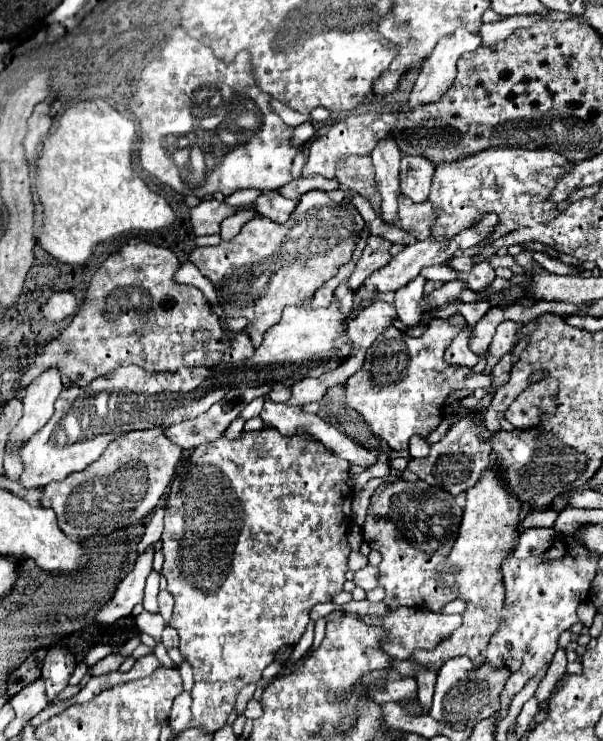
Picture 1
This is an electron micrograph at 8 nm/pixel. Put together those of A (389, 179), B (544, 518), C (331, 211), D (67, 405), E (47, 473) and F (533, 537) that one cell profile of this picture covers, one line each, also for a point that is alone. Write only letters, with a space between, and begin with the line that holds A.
A
B
C
D E
F

